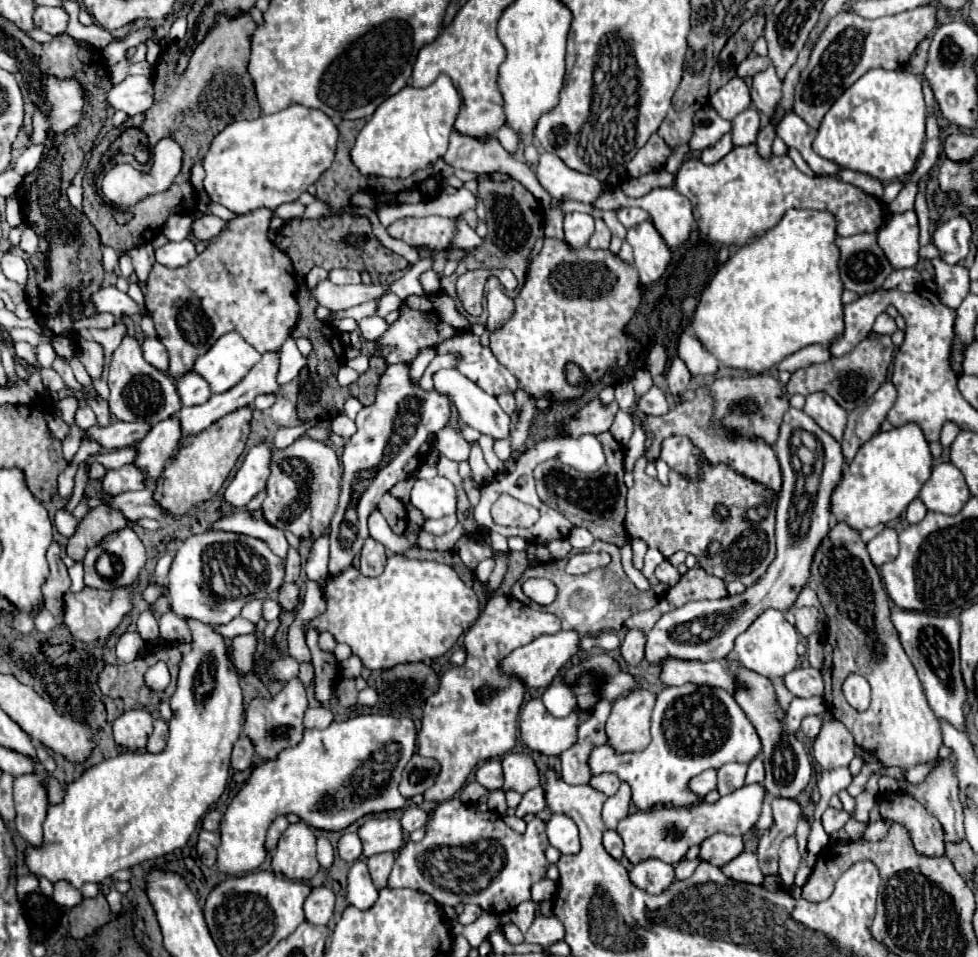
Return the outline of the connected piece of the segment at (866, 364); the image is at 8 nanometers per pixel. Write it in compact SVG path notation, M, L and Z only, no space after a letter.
M869 333L851 353L847 353L843 357L833 357L827 363L811 365L811 367L797 369L795 373L791 373L791 379L787 383L787 393L789 395L795 395L795 393L809 395L815 391L825 391L843 409L851 411L855 407L861 407L887 379L887 369L889 369L889 363L893 361L893 351L895 351L895 345L889 335Z

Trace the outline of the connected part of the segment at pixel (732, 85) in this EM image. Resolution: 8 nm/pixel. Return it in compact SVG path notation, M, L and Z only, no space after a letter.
M733 77L715 95L711 95L709 103L723 119L731 121L733 117L737 117L741 111L745 111L751 105L749 87L741 77Z

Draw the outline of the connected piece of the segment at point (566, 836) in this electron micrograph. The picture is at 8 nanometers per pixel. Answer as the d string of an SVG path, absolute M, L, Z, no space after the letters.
M551 813L547 821L547 837L553 847L561 853L577 853L579 851L579 835L577 825L571 817L563 813Z

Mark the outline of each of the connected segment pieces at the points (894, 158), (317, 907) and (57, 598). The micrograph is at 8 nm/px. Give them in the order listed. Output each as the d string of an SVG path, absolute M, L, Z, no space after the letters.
M871 69L827 111L813 149L839 167L865 173L881 183L903 179L915 169L925 143L927 107L917 75L897 69Z
M313 887L303 909L309 923L327 925L327 921L333 917L333 907L335 907L335 893L327 887Z
M53 541L47 549L47 563L49 563L49 575L43 583L45 609L49 609L55 617L59 617L63 611L61 595L69 591L69 575L65 563L61 561L61 547L57 541Z

